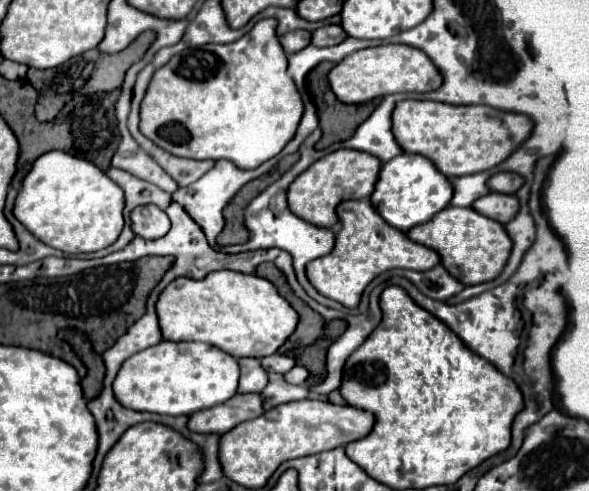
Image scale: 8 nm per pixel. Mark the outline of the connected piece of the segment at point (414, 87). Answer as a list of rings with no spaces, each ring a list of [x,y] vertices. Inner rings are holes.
[[[377,45],[361,49],[337,63],[329,73],[329,83],[333,93],[343,103],[365,103],[375,97],[391,93],[427,93],[435,91],[443,83],[441,71],[433,65],[429,57],[417,47],[409,45]]]

